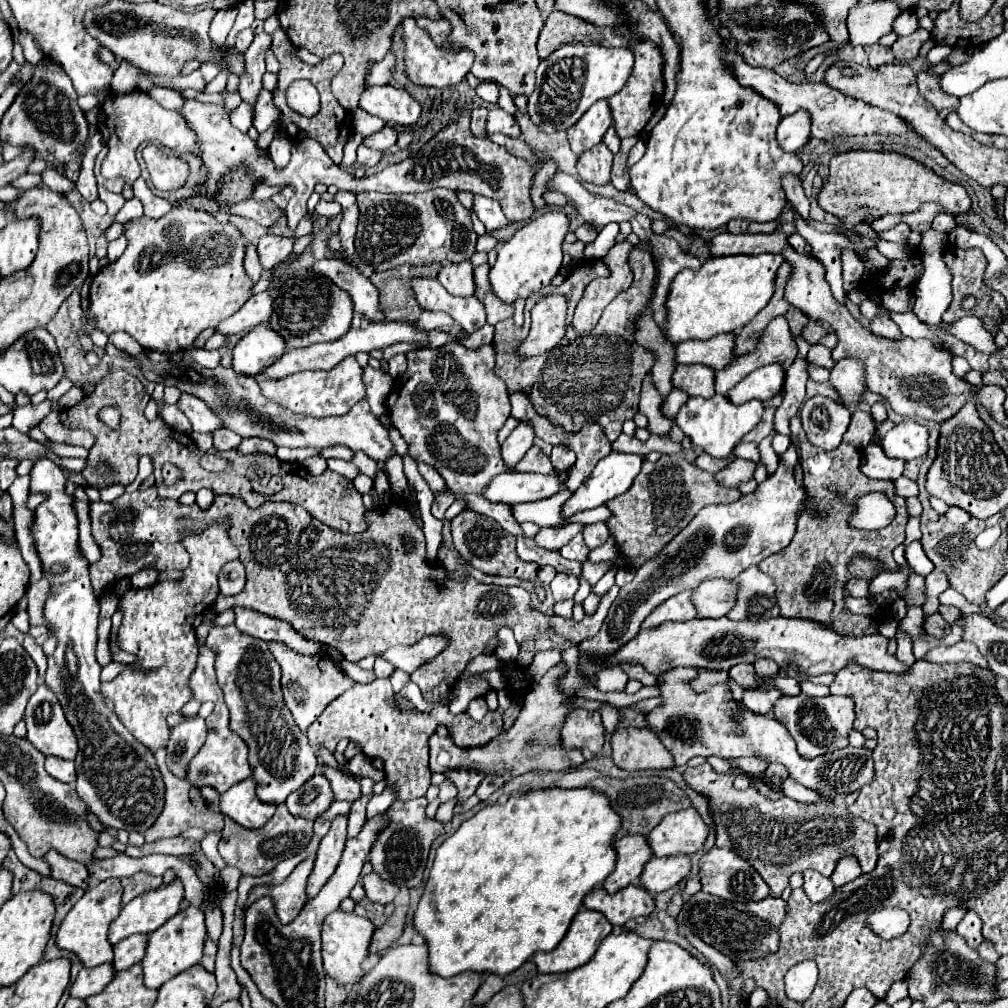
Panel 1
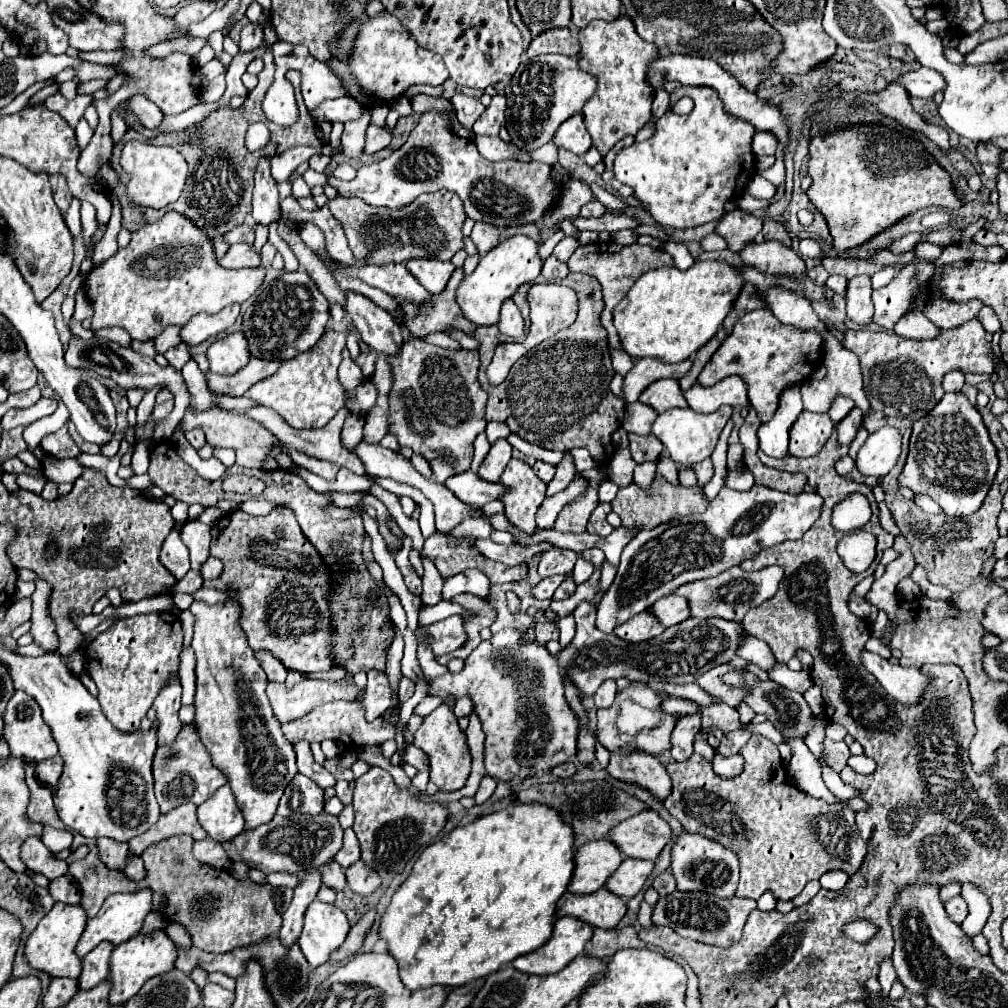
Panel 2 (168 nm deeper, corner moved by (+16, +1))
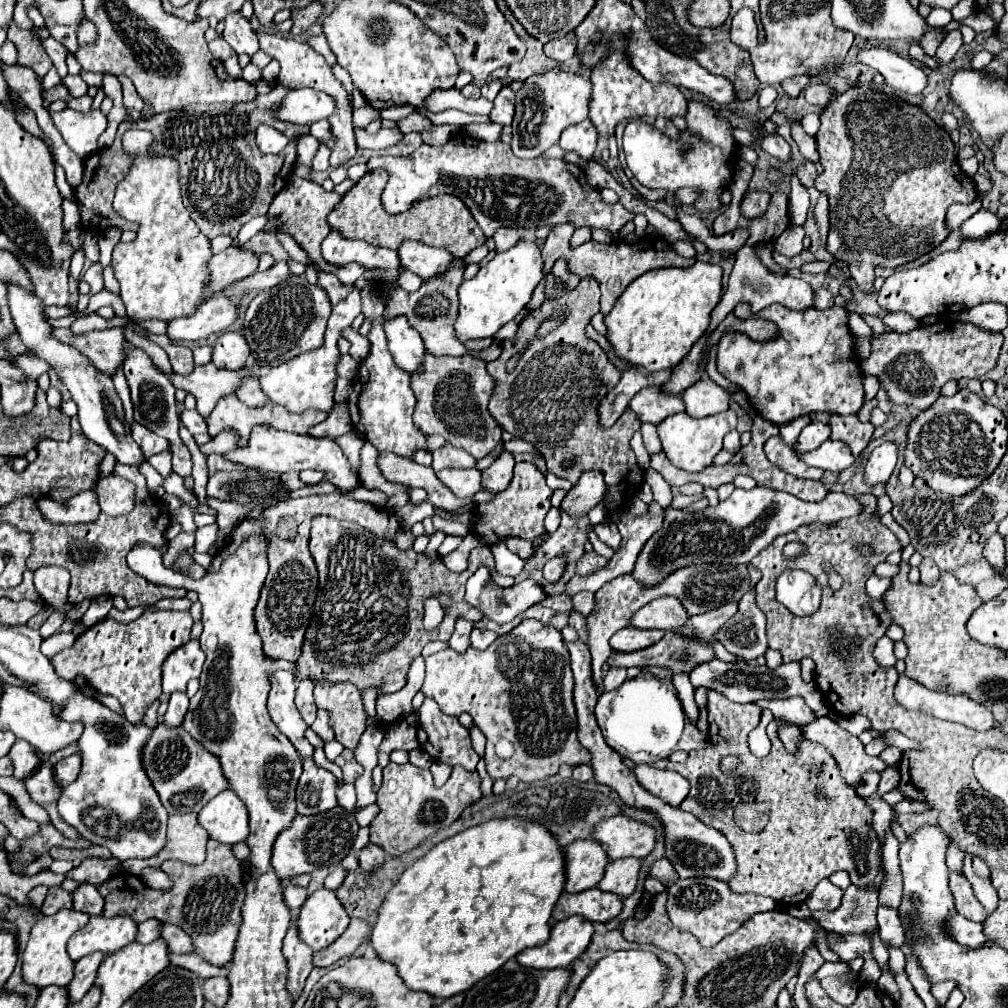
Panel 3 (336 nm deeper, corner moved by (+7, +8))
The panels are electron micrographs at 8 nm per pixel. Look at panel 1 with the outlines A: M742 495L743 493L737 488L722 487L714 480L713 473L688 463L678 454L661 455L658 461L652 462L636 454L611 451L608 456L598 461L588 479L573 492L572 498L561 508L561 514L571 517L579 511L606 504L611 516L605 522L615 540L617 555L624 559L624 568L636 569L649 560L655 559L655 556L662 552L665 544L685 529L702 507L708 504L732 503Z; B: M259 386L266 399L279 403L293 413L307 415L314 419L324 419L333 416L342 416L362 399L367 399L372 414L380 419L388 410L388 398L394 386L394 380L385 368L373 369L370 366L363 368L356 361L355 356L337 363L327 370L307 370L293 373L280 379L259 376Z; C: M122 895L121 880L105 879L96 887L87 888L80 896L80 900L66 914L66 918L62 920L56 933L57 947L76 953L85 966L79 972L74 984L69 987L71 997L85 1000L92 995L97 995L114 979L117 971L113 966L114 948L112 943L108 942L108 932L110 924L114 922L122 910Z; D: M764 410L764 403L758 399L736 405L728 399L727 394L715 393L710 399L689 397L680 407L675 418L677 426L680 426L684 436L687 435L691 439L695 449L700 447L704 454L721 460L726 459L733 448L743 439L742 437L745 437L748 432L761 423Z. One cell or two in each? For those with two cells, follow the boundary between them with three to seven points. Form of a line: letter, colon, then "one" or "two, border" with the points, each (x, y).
A: two, border (644, 459), (628, 489), (621, 494), (609, 498), (604, 503)
B: two, border (363, 368), (361, 380), (364, 385), (365, 397)
C: two, border (112, 962), (98, 965), (85, 967)
D: one

